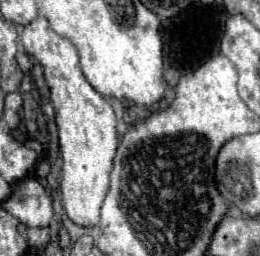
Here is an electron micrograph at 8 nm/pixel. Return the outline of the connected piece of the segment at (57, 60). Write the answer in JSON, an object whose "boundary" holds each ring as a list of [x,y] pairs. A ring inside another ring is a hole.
{"boundary":[[[38,17],[24,27],[22,43],[24,49],[42,63],[44,77],[50,87],[50,101],[56,109],[60,155],[64,161],[60,173],[64,211],[72,223],[94,227],[100,221],[100,207],[108,193],[108,177],[118,147],[116,115],[110,103],[82,75],[74,45],[66,37],[50,31],[50,25],[44,17]]]}

